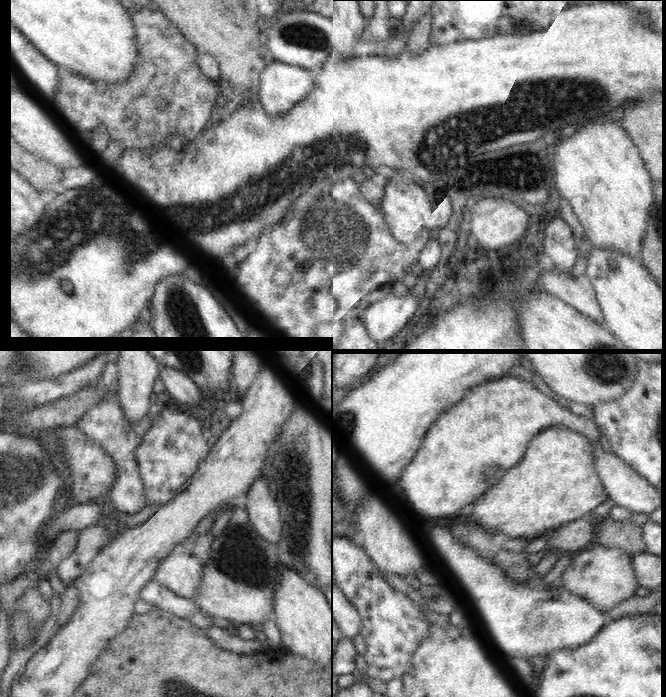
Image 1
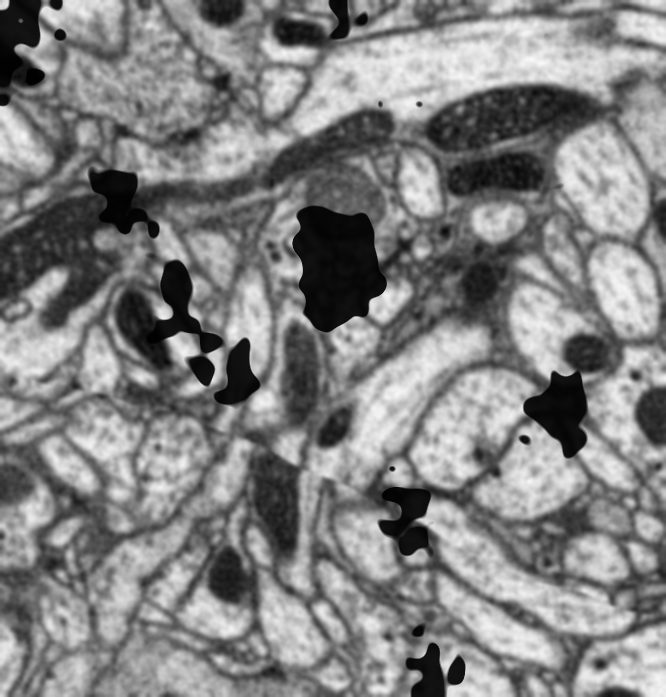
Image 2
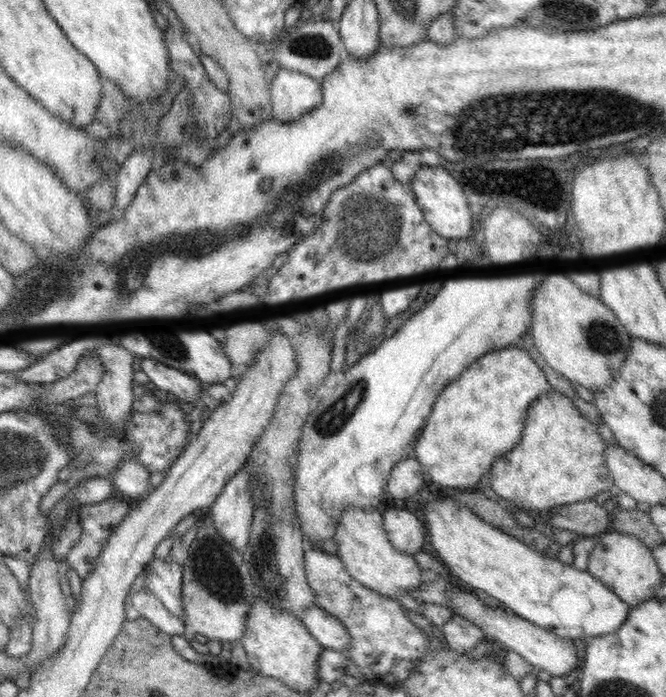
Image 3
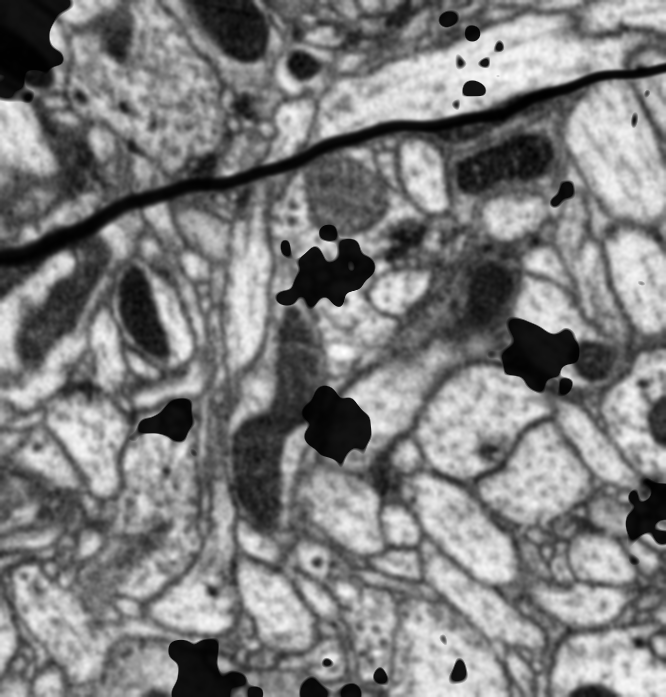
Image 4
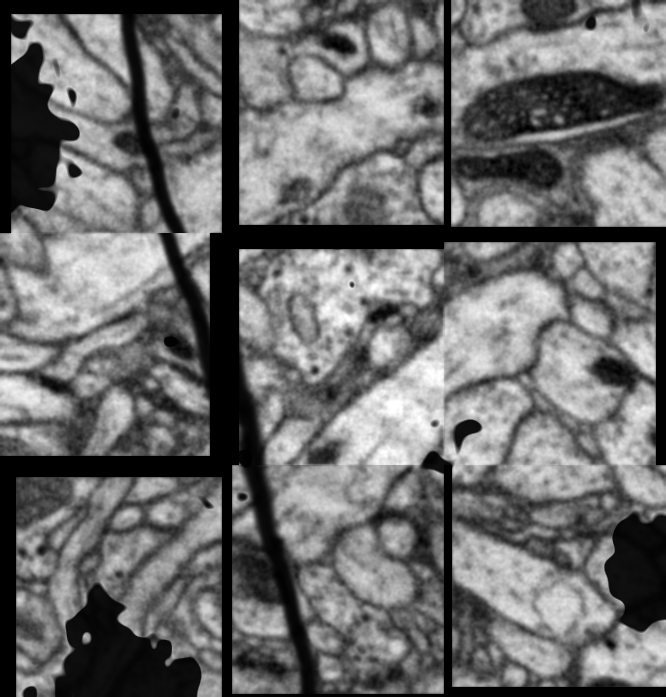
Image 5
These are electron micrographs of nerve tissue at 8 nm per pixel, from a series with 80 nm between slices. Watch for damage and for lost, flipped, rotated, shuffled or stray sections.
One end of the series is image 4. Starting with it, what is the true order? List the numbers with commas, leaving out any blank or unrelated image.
4, 2, 1, 3, 5

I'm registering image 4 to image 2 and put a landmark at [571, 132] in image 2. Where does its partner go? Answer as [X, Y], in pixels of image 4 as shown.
[587, 101]

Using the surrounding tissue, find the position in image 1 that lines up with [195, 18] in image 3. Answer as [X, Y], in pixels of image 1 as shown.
[183, 9]

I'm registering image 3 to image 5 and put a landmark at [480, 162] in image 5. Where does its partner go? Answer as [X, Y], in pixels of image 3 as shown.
[482, 171]

